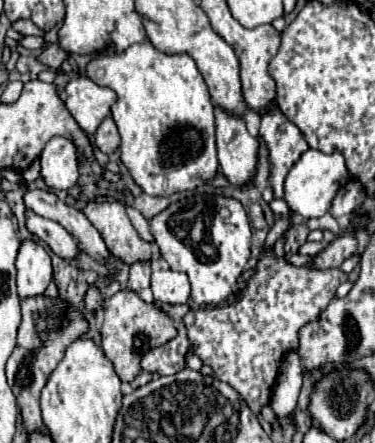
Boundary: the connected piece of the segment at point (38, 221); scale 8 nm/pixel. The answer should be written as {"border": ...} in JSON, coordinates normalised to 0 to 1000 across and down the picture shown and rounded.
{"border":[[[83,472],[72,476],[72,517],[83,526],[93,526],[104,540],[115,540],[147,576],[157,576],[163,585],[205,585],[211,580],[211,558],[200,549],[200,540],[147,499],[120,494],[93,485]]]}

